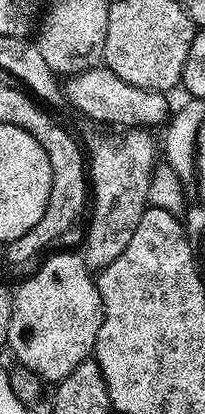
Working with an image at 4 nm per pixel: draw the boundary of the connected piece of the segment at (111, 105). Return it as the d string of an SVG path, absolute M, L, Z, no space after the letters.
M98 65L86 71L79 72L64 84L69 93L69 99L89 119L97 123L122 123L126 129L160 128L170 118L169 95L163 91L137 88L120 80L106 65Z

